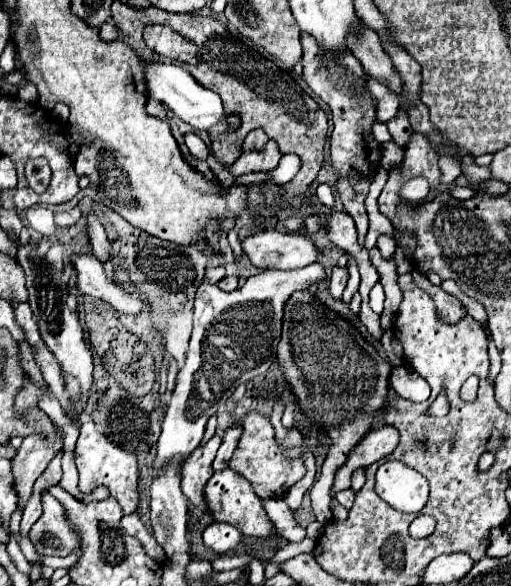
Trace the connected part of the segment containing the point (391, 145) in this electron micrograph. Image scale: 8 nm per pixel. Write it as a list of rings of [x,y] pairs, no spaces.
[[[385,142],[385,144],[381,146],[381,150],[383,150],[381,166],[383,166],[385,170],[391,170],[391,168],[393,168],[395,164],[399,164],[401,158],[403,158],[403,152],[401,152],[401,148],[399,148],[395,142]]]

